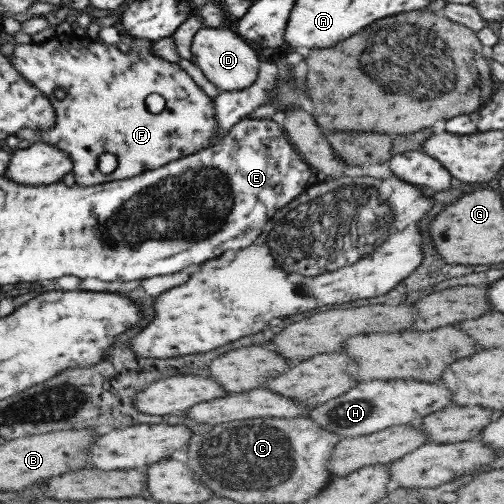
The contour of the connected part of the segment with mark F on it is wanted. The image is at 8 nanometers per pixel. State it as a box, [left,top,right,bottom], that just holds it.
[8,20,219,186]

